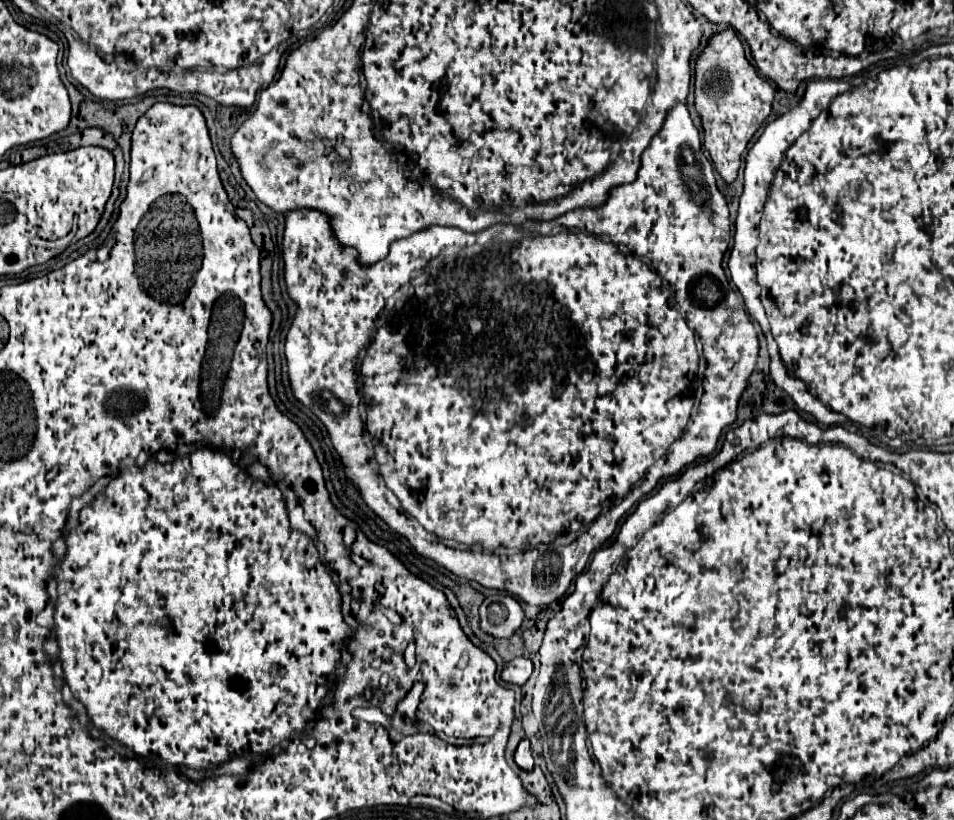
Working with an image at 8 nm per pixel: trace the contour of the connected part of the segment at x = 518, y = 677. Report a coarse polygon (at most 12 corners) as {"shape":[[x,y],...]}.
{"shape":[[514,658],[502,680],[522,686],[534,666],[530,658]]}

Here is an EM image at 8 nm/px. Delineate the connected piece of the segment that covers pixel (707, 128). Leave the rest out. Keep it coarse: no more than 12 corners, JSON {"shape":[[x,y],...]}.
{"shape":[[732,28],[696,58],[696,110],[736,180],[774,88]]}

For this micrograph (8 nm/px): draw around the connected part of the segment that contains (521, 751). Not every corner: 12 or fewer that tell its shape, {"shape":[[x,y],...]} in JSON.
{"shape":[[522,740],[516,748],[514,760],[522,770],[534,768],[530,742]]}

